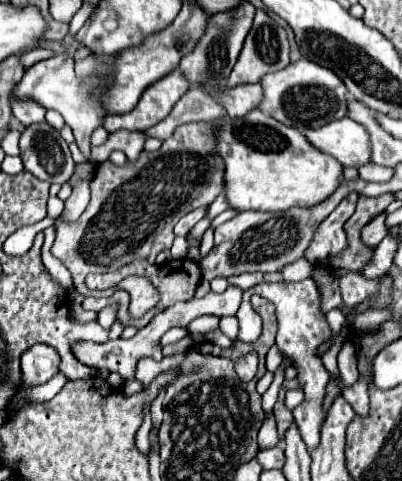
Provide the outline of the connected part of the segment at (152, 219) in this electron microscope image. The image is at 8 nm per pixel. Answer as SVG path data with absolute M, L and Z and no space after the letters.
M187 123L187 125L177 127L175 133L169 139L165 139L161 149L155 153L141 151L137 161L127 161L123 167L117 167L111 161L103 161L97 165L93 181L89 183L91 201L89 201L87 209L83 211L83 215L75 223L55 219L57 237L55 237L51 251L71 271L75 289L79 293L83 293L87 297L89 295L105 297L103 291L87 289L85 277L89 273L115 271L115 269L131 263L133 259L145 259L149 263L155 263L155 257L161 251L171 249L173 239L175 239L173 225L183 215L187 215L191 209L197 209L197 207L207 209L211 205L211 201L215 201L215 197L219 197L223 193L225 163L215 153L215 147L217 147L217 127L213 123Z

